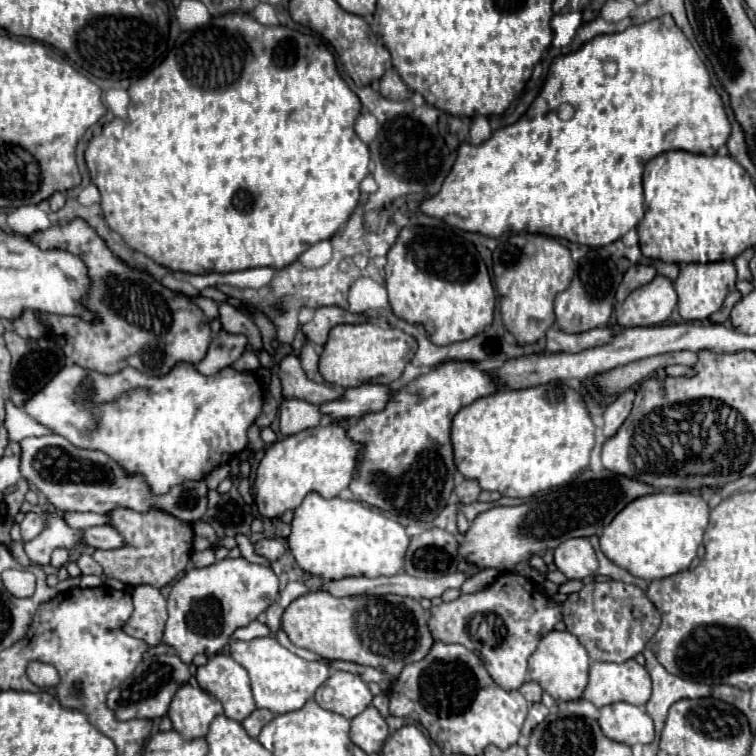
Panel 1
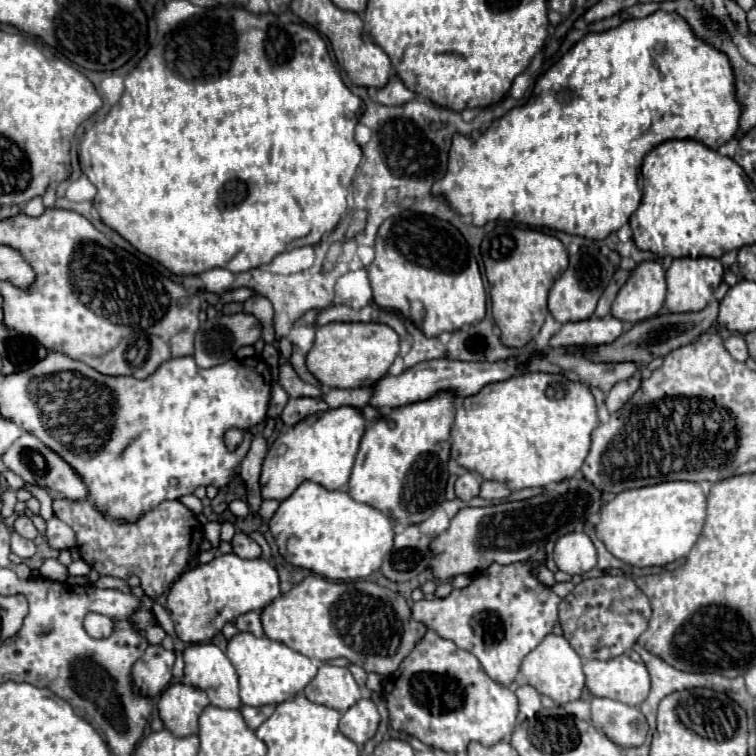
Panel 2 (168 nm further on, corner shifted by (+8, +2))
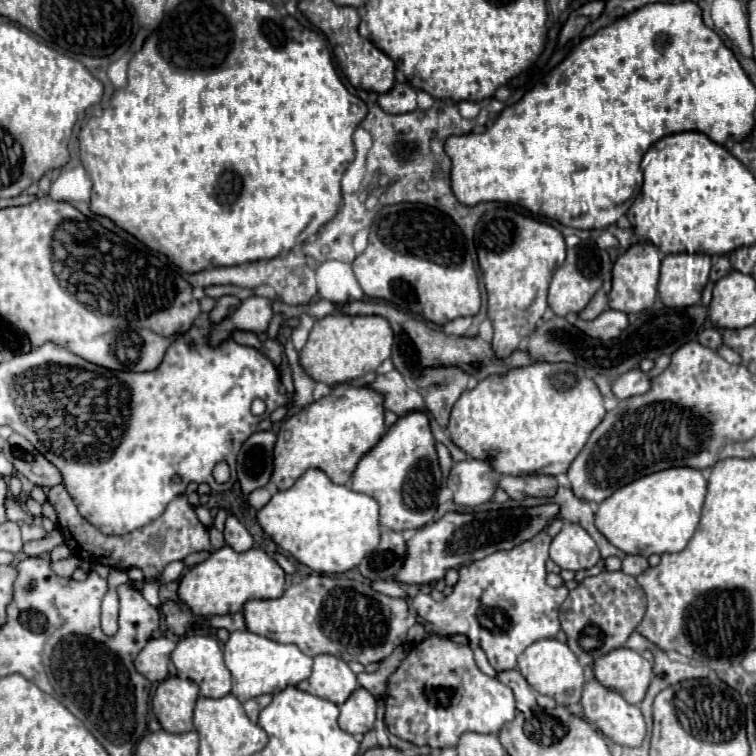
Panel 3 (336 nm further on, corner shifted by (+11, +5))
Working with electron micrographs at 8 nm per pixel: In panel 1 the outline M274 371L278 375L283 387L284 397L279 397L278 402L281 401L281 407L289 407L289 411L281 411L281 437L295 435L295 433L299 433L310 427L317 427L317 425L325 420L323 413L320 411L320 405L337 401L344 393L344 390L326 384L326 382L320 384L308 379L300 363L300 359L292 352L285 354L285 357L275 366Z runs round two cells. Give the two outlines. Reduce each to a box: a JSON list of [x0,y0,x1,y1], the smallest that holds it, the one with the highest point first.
[[275,352,344,406],[279,397,325,437]]

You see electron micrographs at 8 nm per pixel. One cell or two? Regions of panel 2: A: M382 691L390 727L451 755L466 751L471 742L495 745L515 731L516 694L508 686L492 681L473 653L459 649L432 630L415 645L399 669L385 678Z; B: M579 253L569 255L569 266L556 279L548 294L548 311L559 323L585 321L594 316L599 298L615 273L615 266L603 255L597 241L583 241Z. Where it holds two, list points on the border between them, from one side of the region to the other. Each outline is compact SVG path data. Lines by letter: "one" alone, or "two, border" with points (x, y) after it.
A: one
B: one

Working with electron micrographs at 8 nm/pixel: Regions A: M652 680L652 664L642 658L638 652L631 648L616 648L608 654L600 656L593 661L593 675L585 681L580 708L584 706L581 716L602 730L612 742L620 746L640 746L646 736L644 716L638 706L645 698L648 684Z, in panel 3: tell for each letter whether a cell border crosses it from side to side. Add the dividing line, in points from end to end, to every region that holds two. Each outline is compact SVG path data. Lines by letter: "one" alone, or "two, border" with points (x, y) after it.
A: two, border (592, 676), (611, 689), (615, 689), (631, 704)

